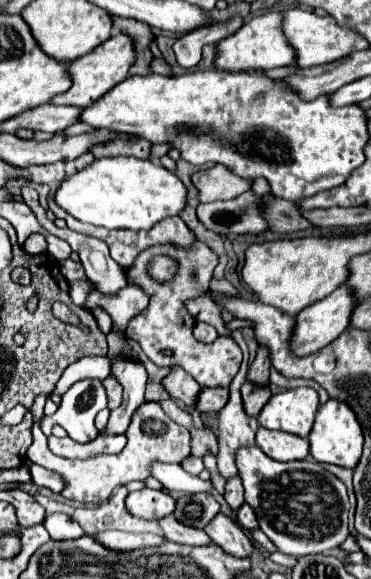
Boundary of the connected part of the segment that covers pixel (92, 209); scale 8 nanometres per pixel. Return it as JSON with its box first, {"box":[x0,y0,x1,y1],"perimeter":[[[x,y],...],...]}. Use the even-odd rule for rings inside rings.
{"box":[54,157,188,231],"perimeter":[[[104,157],[104,159],[96,159],[92,165],[88,165],[80,173],[66,177],[60,183],[60,189],[54,199],[62,209],[78,217],[82,223],[90,223],[90,225],[98,225],[106,229],[142,231],[142,229],[152,229],[154,225],[158,225],[158,221],[166,217],[180,215],[186,207],[186,197],[188,197],[186,185],[172,171],[162,167],[158,161],[150,161],[150,159],[142,161],[134,157]]]}

